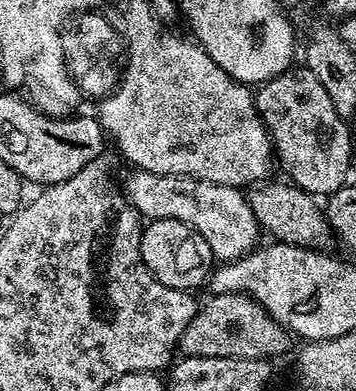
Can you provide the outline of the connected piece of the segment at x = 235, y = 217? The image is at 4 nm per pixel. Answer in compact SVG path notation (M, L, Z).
M132 171L128 177L128 182L122 185L122 189L129 203L141 213L143 218L153 221L178 219L194 231L198 231L198 235L202 235L202 239L206 239L206 243L210 243L210 251L217 262L237 261L239 257L245 257L247 253L253 252L257 248L258 242L256 240L259 239L260 235L262 237L261 225L250 207L247 196L237 186L199 181L196 177Z

